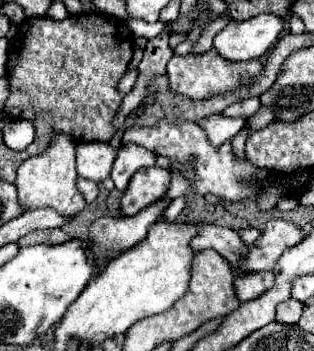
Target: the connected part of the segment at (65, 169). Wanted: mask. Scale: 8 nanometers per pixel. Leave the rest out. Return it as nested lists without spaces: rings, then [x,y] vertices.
[[[55,130],[51,134],[51,142],[45,152],[37,156],[29,156],[17,172],[17,192],[21,204],[25,204],[27,210],[33,208],[45,208],[51,206],[63,216],[77,216],[85,208],[85,198],[77,190],[77,170],[75,170],[75,138],[71,134]]]

